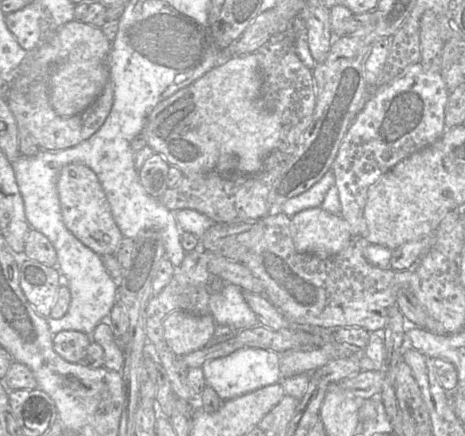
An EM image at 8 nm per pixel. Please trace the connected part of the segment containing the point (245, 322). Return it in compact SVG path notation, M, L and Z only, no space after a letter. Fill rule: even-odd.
M225 283L220 292L210 294L209 310L217 324L214 338L227 335L234 329L240 331L259 325L255 313L243 297L243 290L233 284Z

